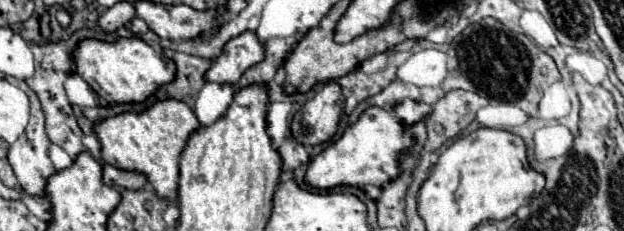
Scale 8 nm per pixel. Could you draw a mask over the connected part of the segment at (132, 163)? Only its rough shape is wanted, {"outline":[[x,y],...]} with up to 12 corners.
{"outline":[[176,98],[98,120],[100,158],[177,198],[200,122]]}

